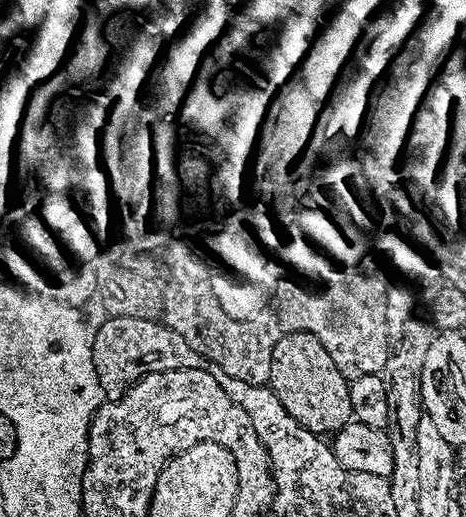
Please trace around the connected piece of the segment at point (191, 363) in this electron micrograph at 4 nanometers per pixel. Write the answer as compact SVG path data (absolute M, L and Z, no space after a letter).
M135 316L106 317L101 327L92 331L93 363L99 376L102 395L120 396L149 373L173 369L210 369L209 361L160 321Z

